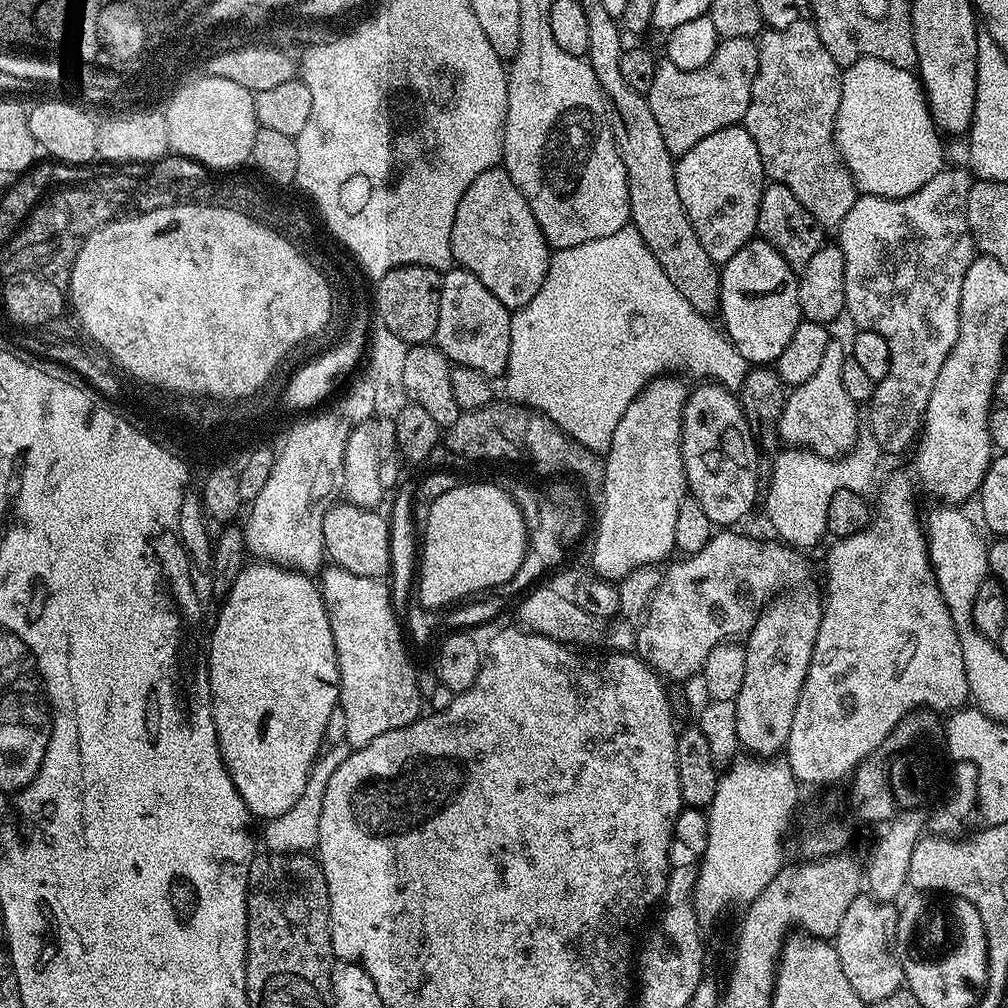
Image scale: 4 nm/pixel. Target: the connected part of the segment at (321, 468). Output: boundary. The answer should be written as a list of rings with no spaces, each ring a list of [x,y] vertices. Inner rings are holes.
[[[339,415],[314,416],[296,424],[288,432],[284,445],[276,452],[274,470],[270,470],[270,479],[262,486],[262,494],[250,502],[248,524],[243,525],[244,547],[253,557],[269,564],[279,564],[305,574],[321,571],[326,560],[324,539],[322,538],[322,518],[329,508],[337,503],[344,486],[344,447],[350,428]]]

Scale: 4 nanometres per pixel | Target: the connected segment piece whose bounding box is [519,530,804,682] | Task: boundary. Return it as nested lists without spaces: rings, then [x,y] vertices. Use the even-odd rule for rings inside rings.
[[[720,530],[713,535],[710,542],[706,542],[706,546],[702,550],[698,550],[687,558],[680,558],[680,561],[673,566],[669,572],[665,571],[660,578],[660,589],[654,594],[652,599],[652,605],[649,606],[647,612],[644,613],[642,619],[639,621],[636,636],[632,633],[633,625],[629,621],[623,618],[609,618],[607,616],[595,616],[594,614],[586,614],[586,610],[582,610],[582,606],[578,606],[572,601],[571,595],[559,592],[556,588],[540,588],[536,586],[531,589],[521,599],[524,600],[520,604],[520,620],[519,623],[523,625],[529,632],[537,632],[539,636],[545,636],[551,640],[557,640],[560,644],[566,644],[569,646],[575,646],[580,650],[611,650],[612,652],[627,652],[633,651],[632,643],[636,640],[636,648],[634,648],[635,655],[639,656],[645,664],[649,664],[653,670],[655,670],[661,677],[667,678],[669,681],[678,680],[678,682],[685,682],[691,676],[697,675],[701,671],[706,660],[710,657],[711,651],[715,647],[725,642],[735,641],[737,638],[747,637],[748,633],[752,631],[752,628],[756,625],[756,620],[760,616],[761,612],[764,611],[766,605],[775,597],[777,594],[783,593],[785,589],[789,587],[788,584],[791,580],[796,580],[804,572],[804,564],[800,561],[801,553],[793,550],[791,547],[785,546],[783,543],[777,542],[775,539],[772,540],[755,540],[752,536],[743,536],[742,533],[736,532],[740,530]]]

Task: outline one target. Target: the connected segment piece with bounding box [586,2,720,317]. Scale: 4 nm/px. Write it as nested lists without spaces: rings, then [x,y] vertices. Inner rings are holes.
[[[598,2],[587,5],[588,21],[590,22],[590,46],[586,57],[594,70],[594,78],[598,78],[602,94],[606,98],[610,109],[610,123],[612,133],[616,139],[616,145],[620,148],[620,157],[626,166],[628,175],[628,189],[630,190],[630,206],[632,215],[630,217],[631,227],[642,234],[642,238],[648,243],[650,254],[658,258],[658,266],[666,270],[666,278],[678,286],[682,298],[690,302],[697,312],[703,316],[711,317],[720,310],[720,268],[717,261],[712,259],[711,254],[702,246],[694,226],[690,222],[688,212],[682,206],[682,198],[678,198],[678,182],[676,181],[676,165],[670,150],[666,150],[666,142],[662,138],[662,130],[658,130],[658,121],[648,105],[648,97],[645,93],[626,86],[626,78],[622,78],[622,54],[626,47],[626,41],[622,35],[621,25],[617,17],[606,14],[606,10]]]

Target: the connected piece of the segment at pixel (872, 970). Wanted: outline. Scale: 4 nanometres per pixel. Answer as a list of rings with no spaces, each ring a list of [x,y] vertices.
[[[871,894],[858,895],[846,910],[834,939],[838,962],[842,962],[842,971],[846,973],[850,987],[868,1006],[878,1002],[878,998],[894,994],[906,984],[903,967],[899,963],[896,965],[892,957],[898,919],[896,907],[895,903],[884,903]]]

